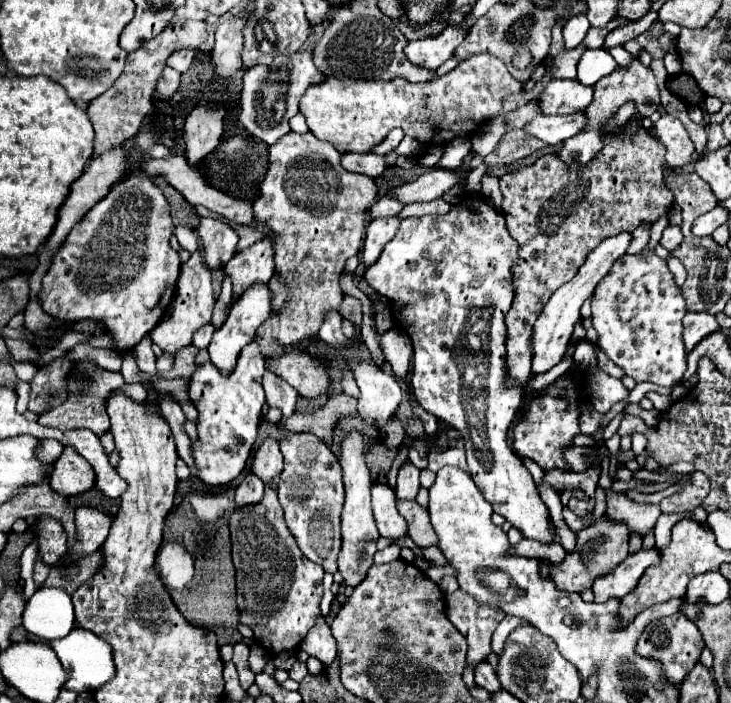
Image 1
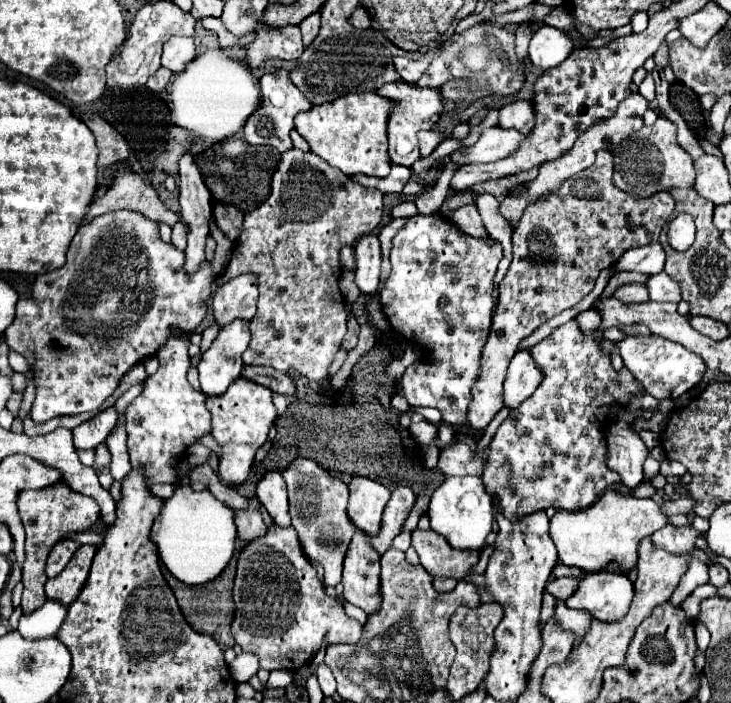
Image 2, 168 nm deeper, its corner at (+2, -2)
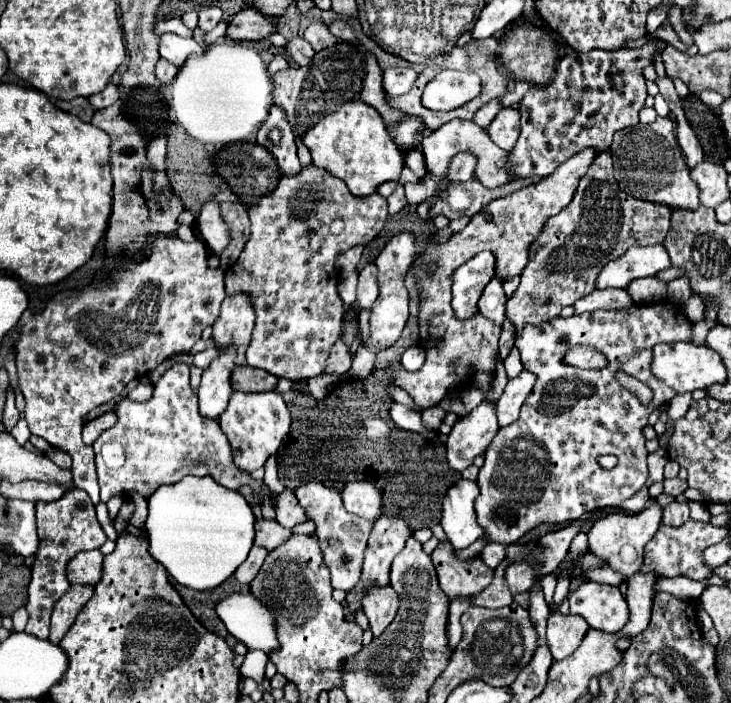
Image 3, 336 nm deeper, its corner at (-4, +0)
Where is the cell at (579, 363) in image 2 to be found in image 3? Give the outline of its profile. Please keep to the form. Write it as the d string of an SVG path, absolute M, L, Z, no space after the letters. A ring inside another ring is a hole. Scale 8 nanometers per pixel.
M670 299L654 301L648 305L632 305L632 309L620 311L610 309L572 315L566 319L556 317L548 321L548 325L524 325L524 329L516 333L514 347L520 351L524 369L536 375L536 385L522 405L520 419L508 427L502 427L484 453L486 461L476 481L480 487L480 495L476 497L476 517L484 527L484 537L488 543L512 545L538 525L574 521L586 511L620 505L646 483L648 451L644 447L646 439L642 429L648 425L648 415L676 395L674 389L668 389L668 385L656 381L652 375L652 347L658 343L676 341L692 343L692 323L686 319L682 307ZM570 345L592 345L608 357L608 365L598 371L584 371L566 365L564 355ZM618 371L624 371L648 385L654 393L652 401L644 405L632 391L620 385L616 379ZM600 455L616 455L618 465L610 471L600 469L596 463L596 457Z

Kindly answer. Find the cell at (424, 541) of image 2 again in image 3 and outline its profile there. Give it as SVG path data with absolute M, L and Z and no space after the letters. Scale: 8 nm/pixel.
M440 543L432 553L434 567L438 571L440 587L454 599L470 599L476 597L482 589L486 589L494 577L494 571L488 569L480 557L476 559L456 559L450 543Z

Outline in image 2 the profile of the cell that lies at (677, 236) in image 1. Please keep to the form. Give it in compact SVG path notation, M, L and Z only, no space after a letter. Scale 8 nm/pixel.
M652 243L646 247L636 247L626 251L618 263L616 263L616 271L640 271L640 273L660 273L664 269L664 247L662 243Z

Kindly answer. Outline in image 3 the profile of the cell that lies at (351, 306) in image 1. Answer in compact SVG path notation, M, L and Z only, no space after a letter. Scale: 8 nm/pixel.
M336 341L336 345L330 349L330 357L328 357L328 365L324 367L324 373L334 373L342 377L348 373L350 361L352 361L352 355L344 345L344 341Z

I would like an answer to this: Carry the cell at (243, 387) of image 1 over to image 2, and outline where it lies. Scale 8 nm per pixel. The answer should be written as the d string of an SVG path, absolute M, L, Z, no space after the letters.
M238 377L224 395L206 397L206 407L212 413L210 433L222 447L222 455L218 461L218 477L228 485L238 485L248 477L256 449L266 441L270 425L276 419L272 391L268 387L258 387L258 383L250 383L250 379Z

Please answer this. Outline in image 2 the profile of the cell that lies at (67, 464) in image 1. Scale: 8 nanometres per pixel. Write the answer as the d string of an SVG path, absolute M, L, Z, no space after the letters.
M60 481L58 485L52 485L50 489L24 491L18 497L18 509L20 509L24 529L26 529L26 563L22 567L22 583L24 583L22 611L30 613L46 601L44 583L48 577L44 573L44 565L46 565L46 557L48 557L52 545L58 543L64 537L64 533L80 533L80 531L88 529L90 525L94 525L100 515L100 507L88 495L70 491L66 487L66 483Z

